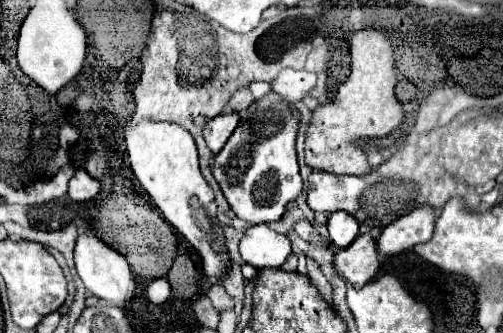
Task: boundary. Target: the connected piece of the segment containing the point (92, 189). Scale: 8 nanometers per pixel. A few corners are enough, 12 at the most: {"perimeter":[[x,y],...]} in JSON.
{"perimeter":[[85,169],[69,179],[69,197],[89,201],[101,191],[101,183]]}

